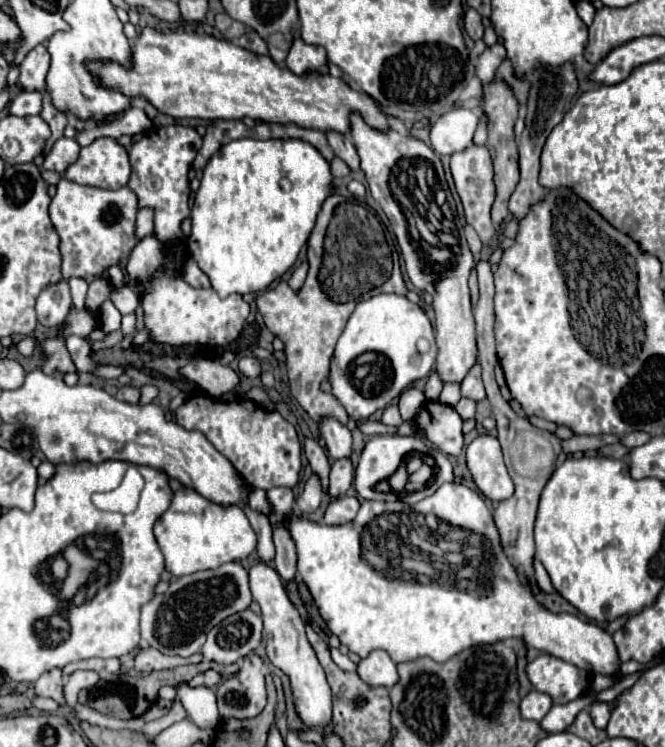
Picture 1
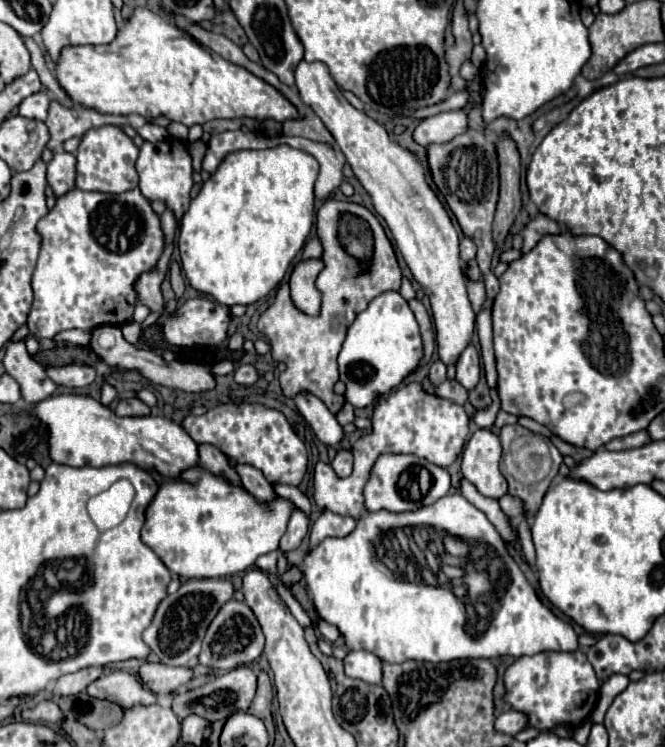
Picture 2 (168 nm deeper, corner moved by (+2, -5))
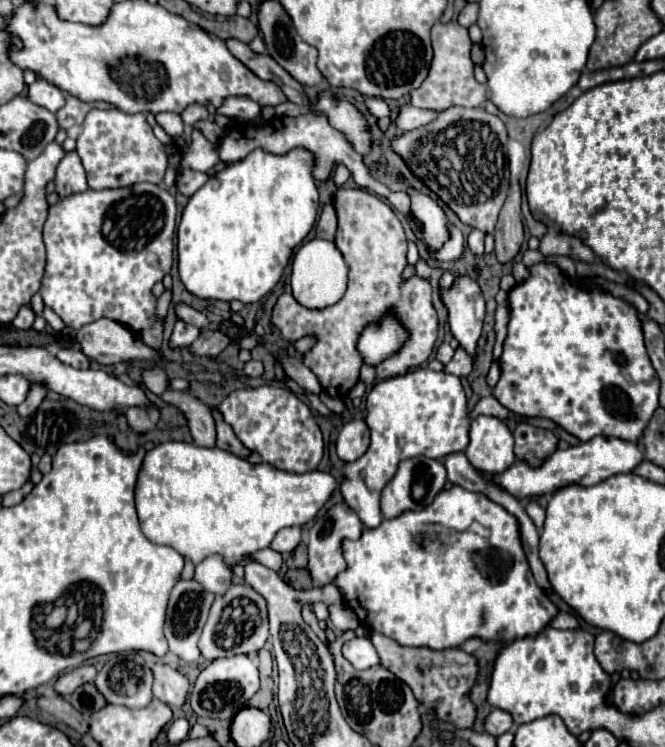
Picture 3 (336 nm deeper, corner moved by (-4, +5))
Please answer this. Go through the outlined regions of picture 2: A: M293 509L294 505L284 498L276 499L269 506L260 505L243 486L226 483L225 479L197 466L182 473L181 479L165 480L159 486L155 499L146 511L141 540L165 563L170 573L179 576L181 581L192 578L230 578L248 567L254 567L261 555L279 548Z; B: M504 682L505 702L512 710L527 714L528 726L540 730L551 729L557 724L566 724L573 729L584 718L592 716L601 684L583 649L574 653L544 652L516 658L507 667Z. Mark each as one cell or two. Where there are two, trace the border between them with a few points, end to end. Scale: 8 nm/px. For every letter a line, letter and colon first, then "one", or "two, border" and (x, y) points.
A: one
B: one

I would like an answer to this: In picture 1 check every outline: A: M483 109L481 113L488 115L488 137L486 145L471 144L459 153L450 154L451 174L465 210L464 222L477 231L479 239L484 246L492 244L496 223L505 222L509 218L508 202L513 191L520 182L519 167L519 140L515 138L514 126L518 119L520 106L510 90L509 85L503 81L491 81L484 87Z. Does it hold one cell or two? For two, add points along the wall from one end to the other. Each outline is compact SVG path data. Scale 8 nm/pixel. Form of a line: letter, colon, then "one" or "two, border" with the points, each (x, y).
A: two, border (486, 144), (491, 157), (495, 186), (495, 199), (490, 209), (490, 215), (496, 222)

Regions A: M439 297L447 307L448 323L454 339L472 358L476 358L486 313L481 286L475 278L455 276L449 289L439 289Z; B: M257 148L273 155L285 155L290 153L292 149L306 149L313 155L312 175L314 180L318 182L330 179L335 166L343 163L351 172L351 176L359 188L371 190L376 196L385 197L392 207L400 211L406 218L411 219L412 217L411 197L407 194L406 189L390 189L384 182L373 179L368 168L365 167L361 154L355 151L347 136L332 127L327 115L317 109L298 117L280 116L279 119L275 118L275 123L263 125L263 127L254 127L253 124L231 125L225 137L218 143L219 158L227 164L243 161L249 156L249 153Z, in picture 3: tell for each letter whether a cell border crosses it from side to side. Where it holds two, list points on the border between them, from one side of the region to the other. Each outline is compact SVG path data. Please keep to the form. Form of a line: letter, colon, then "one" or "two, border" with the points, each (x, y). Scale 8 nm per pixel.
A: one
B: one

